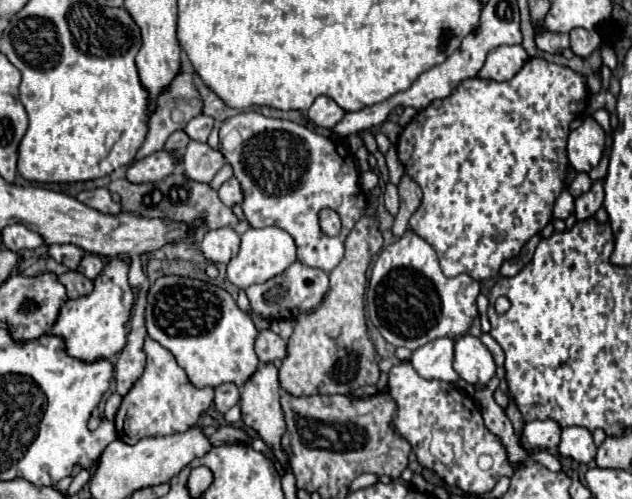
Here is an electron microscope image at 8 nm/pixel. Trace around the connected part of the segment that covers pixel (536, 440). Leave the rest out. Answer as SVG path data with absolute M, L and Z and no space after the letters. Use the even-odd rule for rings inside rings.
M534 420L522 430L522 442L528 450L556 448L560 444L560 424L556 420Z

